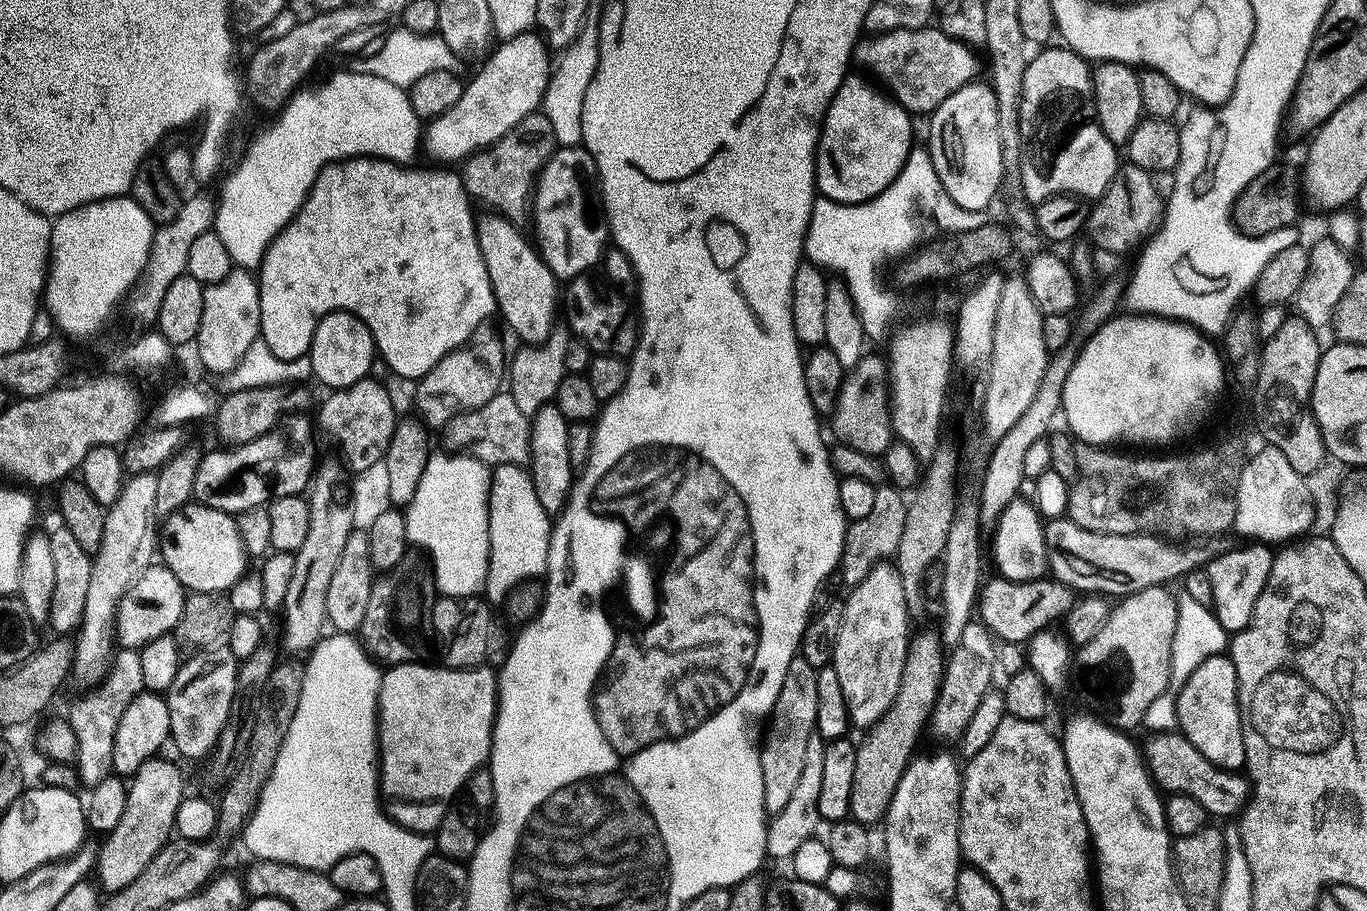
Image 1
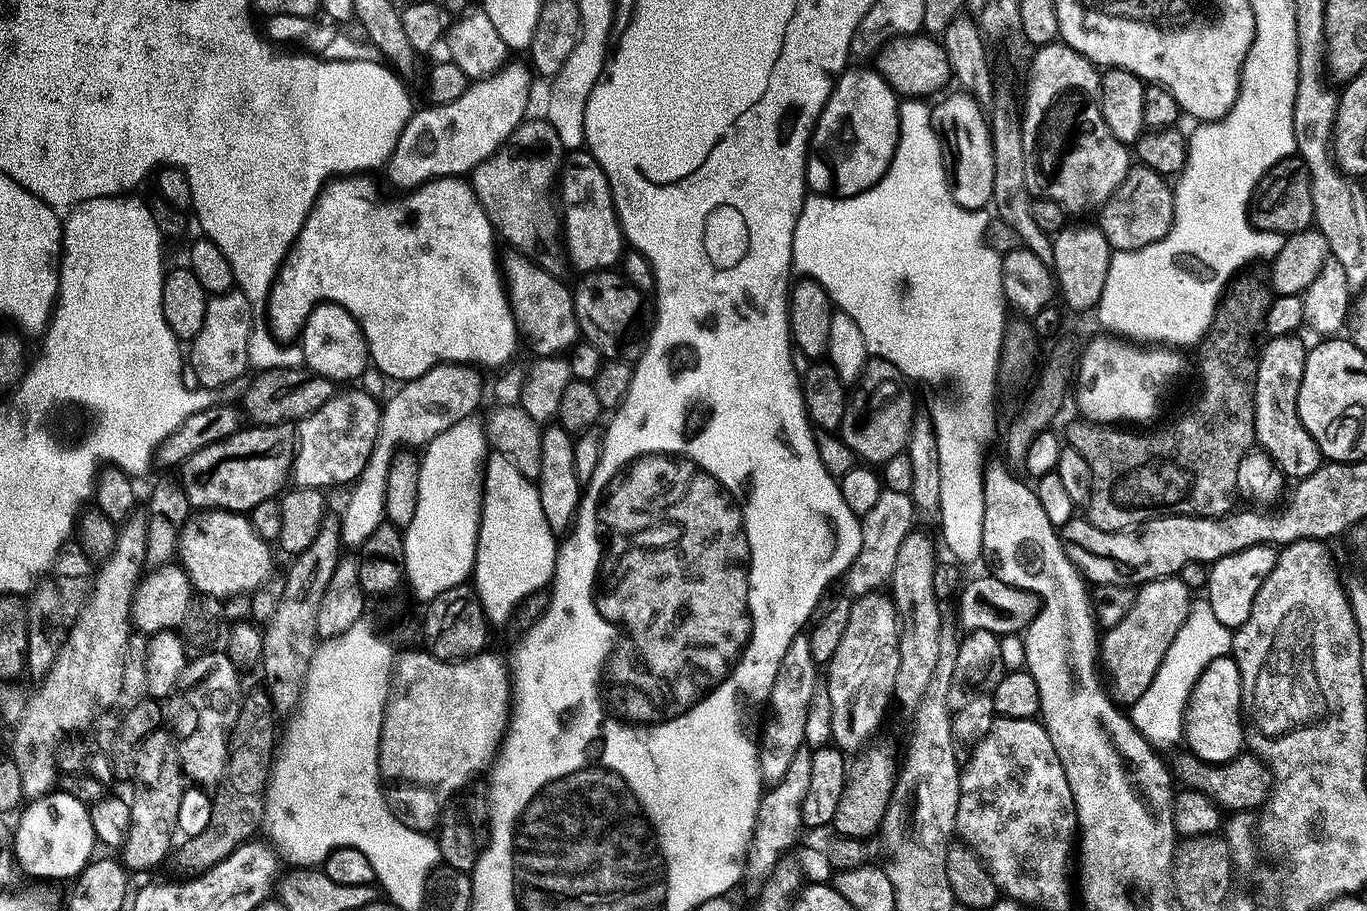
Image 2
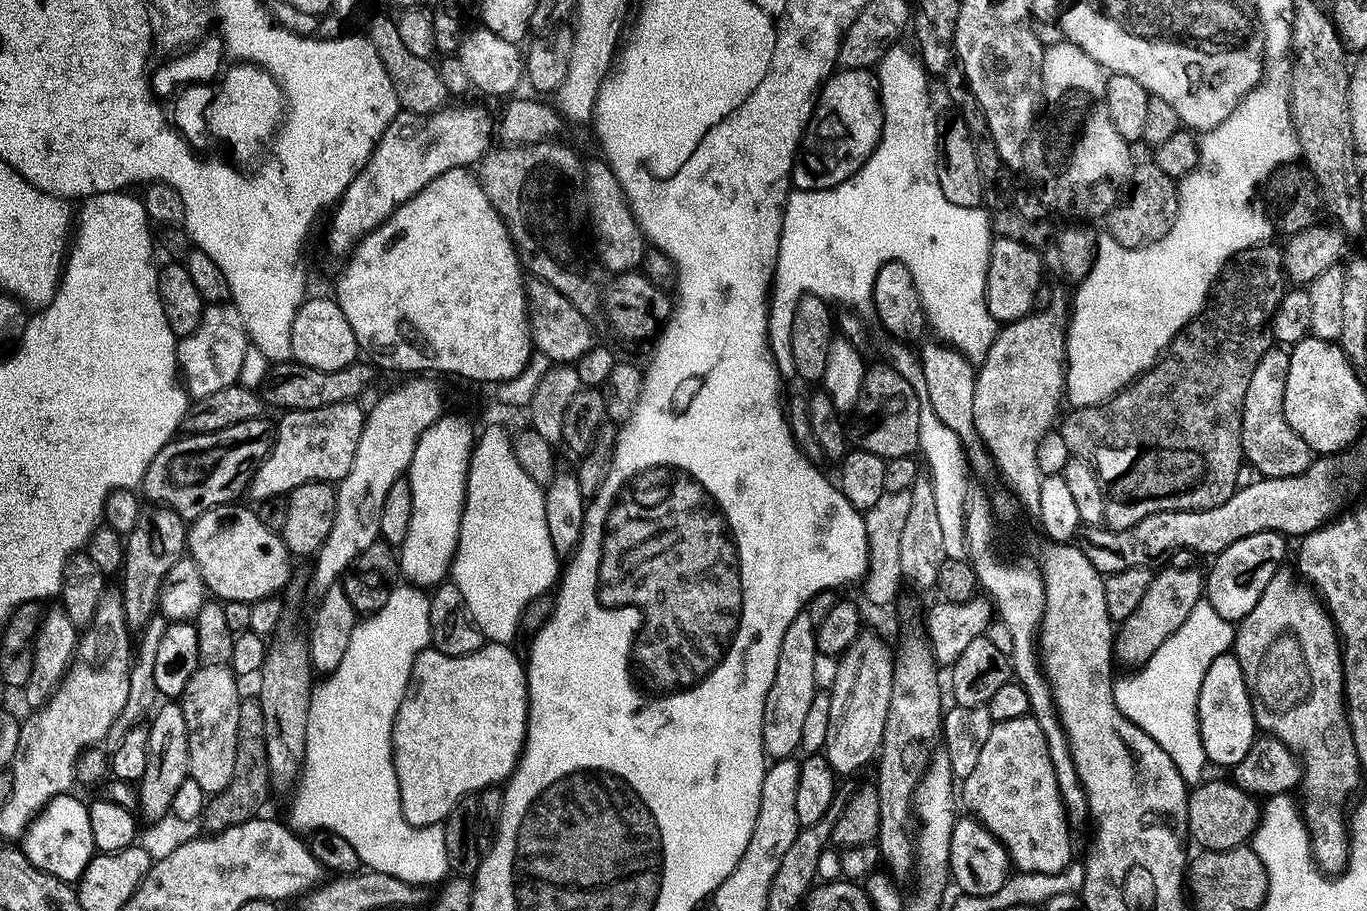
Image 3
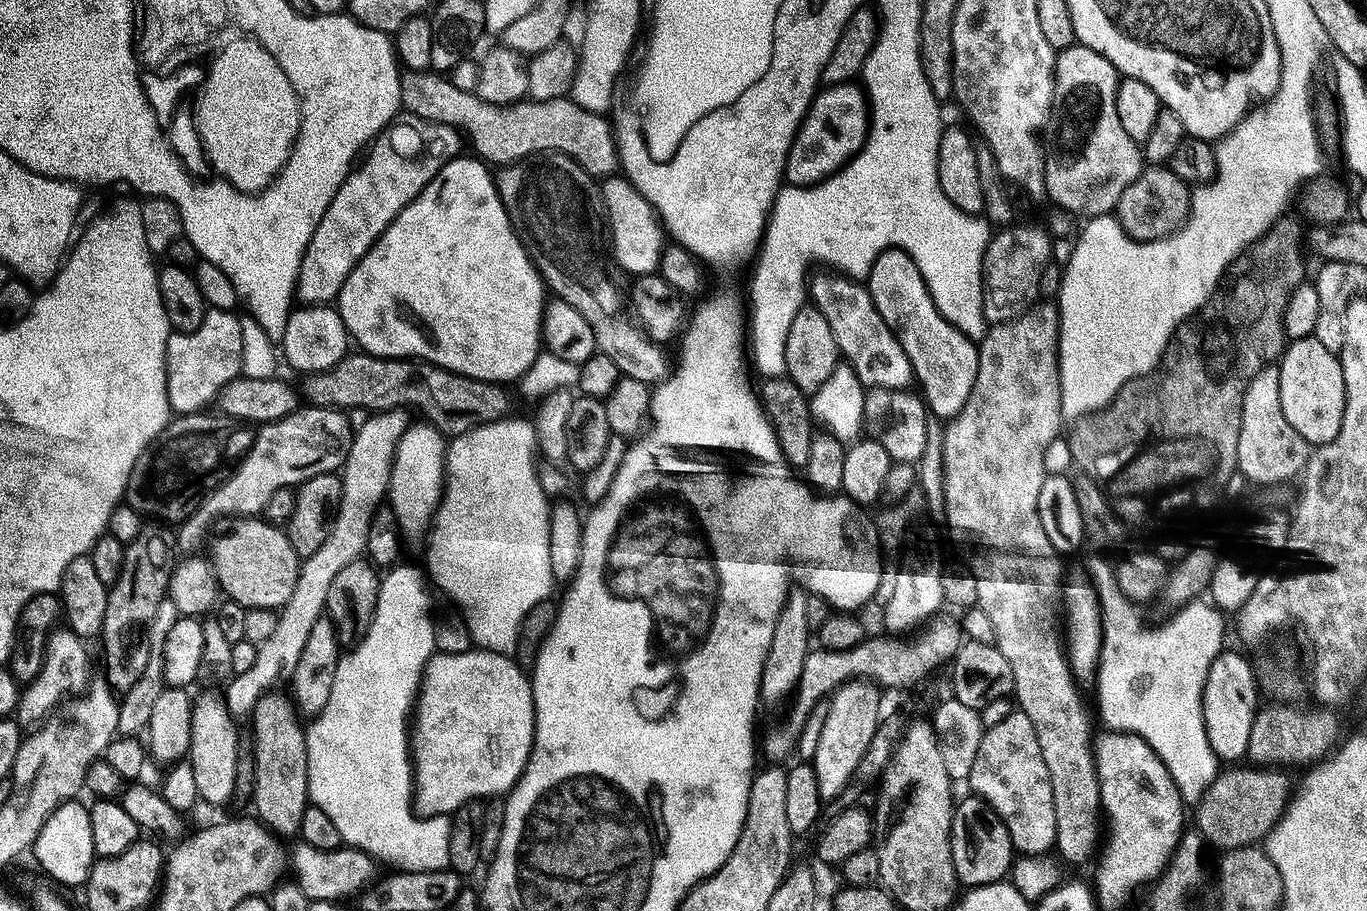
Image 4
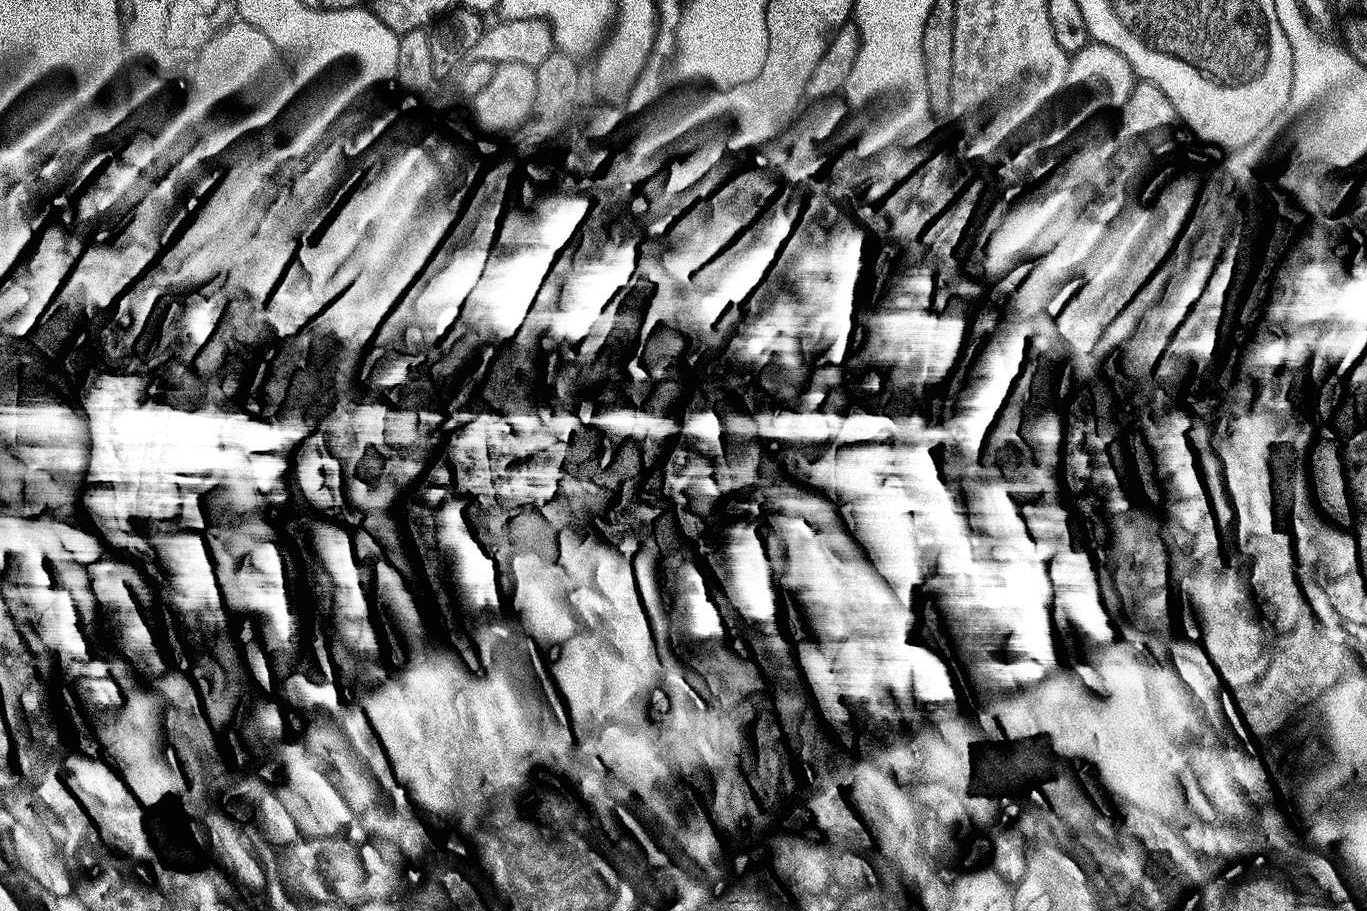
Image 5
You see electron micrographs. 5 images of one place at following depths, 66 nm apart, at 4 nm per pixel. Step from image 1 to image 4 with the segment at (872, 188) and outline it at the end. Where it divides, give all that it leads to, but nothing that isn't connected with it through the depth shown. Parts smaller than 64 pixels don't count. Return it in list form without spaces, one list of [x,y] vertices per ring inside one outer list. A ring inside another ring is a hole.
[[[855,83],[840,84],[836,87],[825,87],[812,101],[812,111],[804,120],[800,133],[796,135],[794,146],[788,155],[788,165],[784,168],[787,183],[793,188],[815,188],[817,184],[832,179],[844,165],[856,159],[868,143],[870,131],[870,105],[863,87]]]

